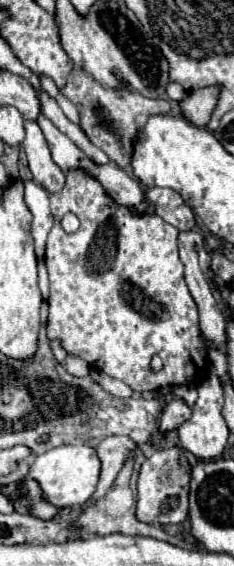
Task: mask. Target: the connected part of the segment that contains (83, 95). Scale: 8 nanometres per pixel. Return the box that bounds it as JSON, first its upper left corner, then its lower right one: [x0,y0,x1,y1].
[61,66,169,168]

